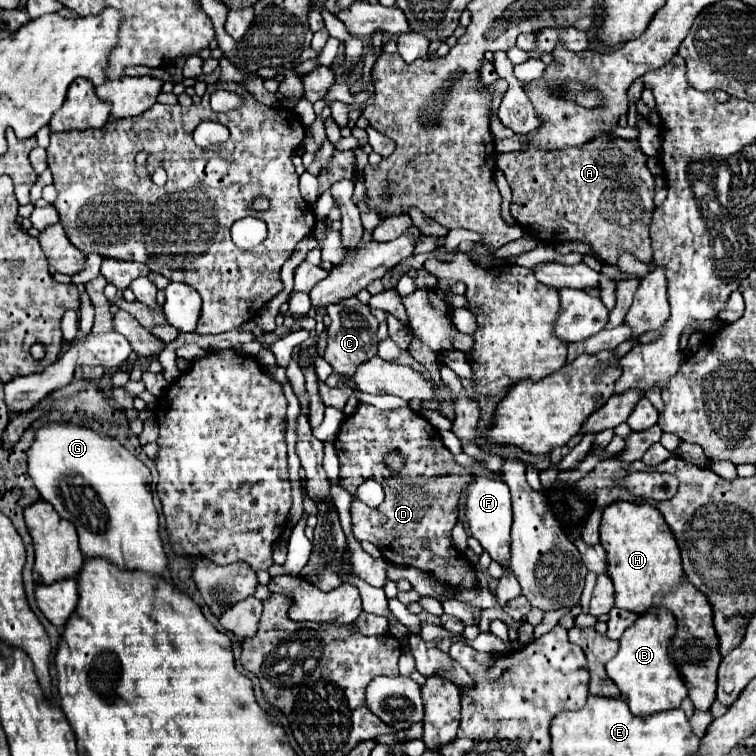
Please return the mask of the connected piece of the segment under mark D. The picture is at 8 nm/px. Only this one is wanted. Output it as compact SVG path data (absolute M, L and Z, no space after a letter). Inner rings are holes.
M360 402L356 412L342 422L342 428L338 432L334 448L336 448L338 460L340 460L340 486L344 490L348 490L352 496L356 496L356 490L364 480L378 480L382 484L382 488L386 490L386 500L378 508L370 508L364 502L360 502L358 498L352 500L350 514L352 514L354 538L358 542L368 540L368 542L376 544L380 548L384 560L388 560L390 564L418 568L418 570L430 574L438 584L444 584L444 586L454 588L454 590L474 590L476 588L474 564L470 564L466 560L466 556L462 556L462 552L458 552L456 548L454 548L454 556L450 554L452 528L454 528L456 518L458 518L458 500L460 500L462 488L468 480L454 480L454 482L452 480L440 480L440 478L462 478L462 476L466 476L464 470L468 470L468 468L462 468L460 464L456 464L452 452L442 444L440 432L426 418L422 418L418 412L410 410L408 406L398 408L398 410L378 410L372 404ZM388 452L400 452L402 454L402 458L404 458L402 470L396 472L384 464L384 454L388 454ZM430 490L438 490L438 496L430 496ZM422 540L428 540L428 546L424 546Z

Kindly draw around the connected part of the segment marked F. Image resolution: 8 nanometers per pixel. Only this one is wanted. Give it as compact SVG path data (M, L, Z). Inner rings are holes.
M474 476L470 484L464 488L466 492L466 518L472 536L482 544L482 548L490 554L494 562L500 566L510 564L510 526L512 526L512 506L510 506L510 490L502 480L494 480L488 476Z

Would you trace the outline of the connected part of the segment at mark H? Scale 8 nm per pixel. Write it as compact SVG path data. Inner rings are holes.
M612 502L602 512L600 544L606 550L606 574L616 588L616 608L644 614L652 606L664 606L676 616L678 632L670 644L670 656L688 686L694 706L698 710L710 710L716 700L716 672L722 660L712 624L712 608L706 596L684 578L680 552L664 516L650 504ZM672 576L676 576L676 584Z

